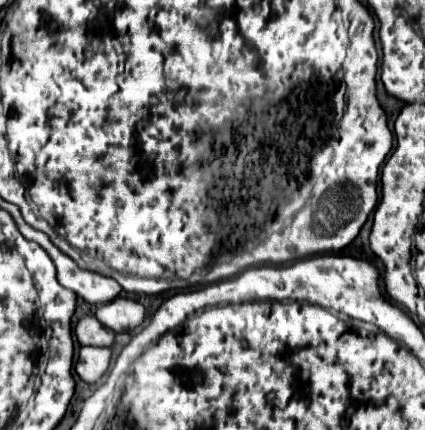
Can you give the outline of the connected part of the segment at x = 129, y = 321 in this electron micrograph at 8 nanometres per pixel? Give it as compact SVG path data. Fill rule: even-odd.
M114 298L96 310L96 318L114 332L128 332L142 324L144 306L128 298Z

